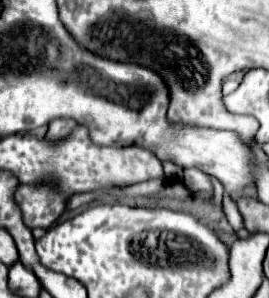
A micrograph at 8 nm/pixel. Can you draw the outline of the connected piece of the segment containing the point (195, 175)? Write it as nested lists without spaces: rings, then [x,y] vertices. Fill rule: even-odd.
[[[198,168],[184,169],[183,172],[184,185],[192,193],[196,192],[214,192],[212,188],[212,180],[206,172],[198,170]]]

